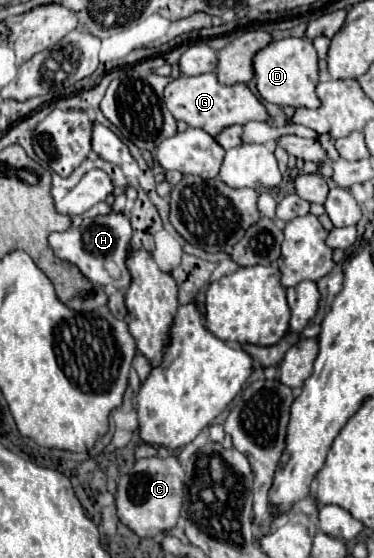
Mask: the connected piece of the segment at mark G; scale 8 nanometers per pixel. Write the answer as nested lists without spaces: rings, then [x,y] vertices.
[[[214,72],[200,76],[180,76],[166,86],[166,106],[176,120],[184,120],[192,128],[204,128],[208,134],[218,136],[224,128],[240,124],[244,126],[250,120],[272,122],[266,106],[252,94],[246,84],[220,84]]]

